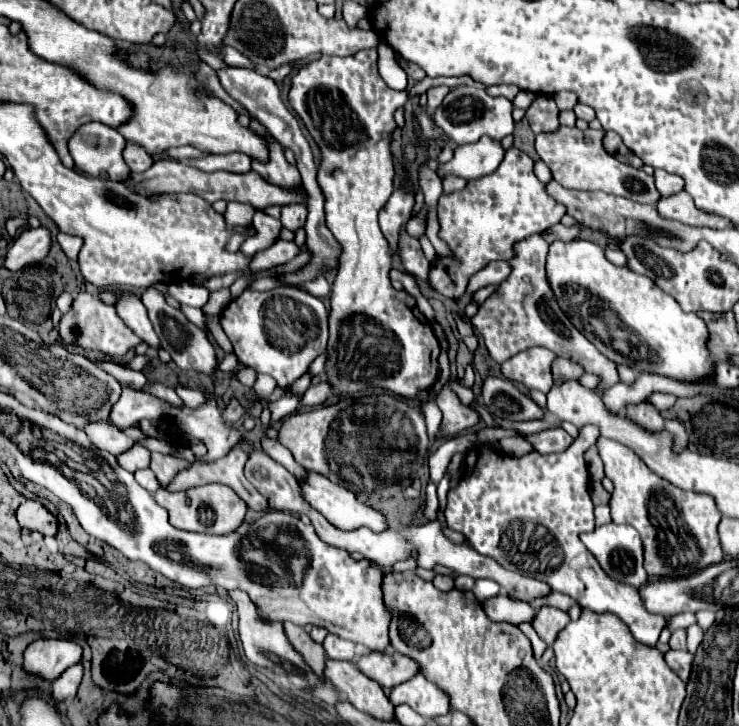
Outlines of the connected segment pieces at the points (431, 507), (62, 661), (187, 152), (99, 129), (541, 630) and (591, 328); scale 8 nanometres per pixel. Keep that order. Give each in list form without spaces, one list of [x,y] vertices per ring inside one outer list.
[[[430,481],[428,489],[426,489],[426,505],[424,505],[424,515],[434,521],[436,519],[436,511],[438,511],[438,495],[436,495],[436,485]]]
[[[38,639],[24,653],[24,669],[42,679],[54,681],[66,667],[82,659],[82,647],[66,639]]]
[[[174,147],[170,151],[166,151],[168,157],[172,159],[178,159],[178,161],[186,161],[186,159],[192,159],[192,157],[206,157],[208,153],[200,151],[200,149],[194,149],[194,147]]]
[[[86,123],[74,139],[70,139],[70,155],[76,167],[92,177],[110,177],[114,181],[130,175],[128,165],[122,159],[126,141],[114,127],[102,123]]]
[[[544,605],[538,609],[538,613],[532,621],[532,627],[540,635],[540,639],[544,639],[548,645],[552,645],[558,631],[562,631],[562,627],[566,627],[568,623],[570,623],[570,615],[566,611]]]
[[[584,239],[552,243],[546,261],[546,277],[560,309],[566,313],[572,325],[614,363],[628,365],[636,373],[654,371],[658,375],[672,375],[674,379],[682,381],[698,381],[714,373],[712,357],[706,351],[708,331],[702,319],[696,313],[684,313],[676,299],[666,295],[650,277],[634,273],[630,267],[612,265],[604,255],[604,247]]]

